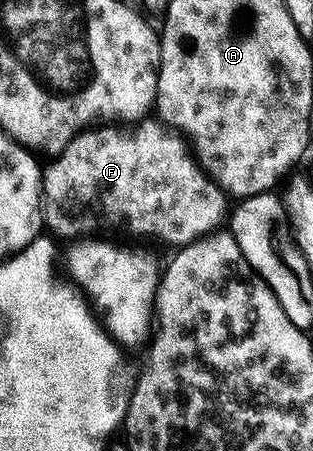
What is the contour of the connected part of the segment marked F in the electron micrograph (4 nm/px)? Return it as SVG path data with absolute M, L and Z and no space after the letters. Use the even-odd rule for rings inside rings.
M142 121L134 128L86 128L76 134L67 148L63 148L63 152L50 161L53 163L49 167L44 167L44 229L54 239L75 240L80 236L93 236L101 232L97 230L121 229L130 230L133 234L151 234L170 242L173 248L180 248L213 233L222 225L227 214L225 192L198 166L176 133L160 121L149 121Z

